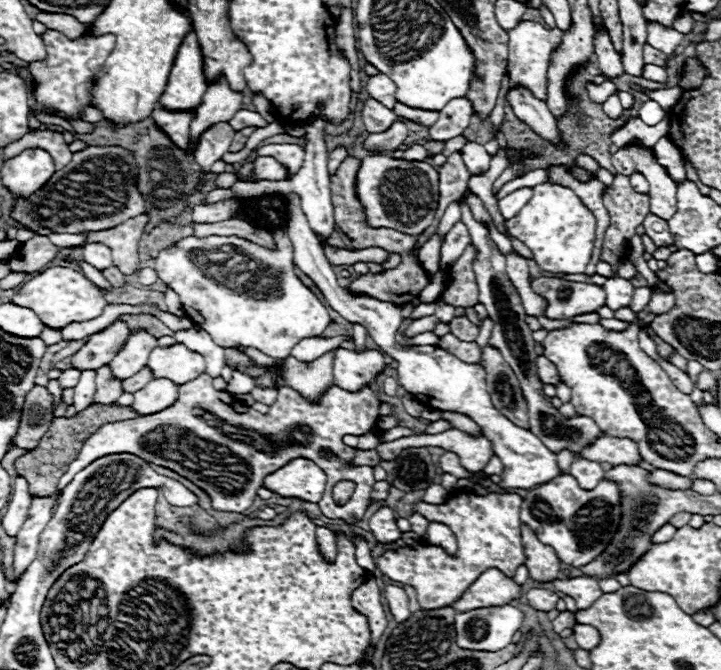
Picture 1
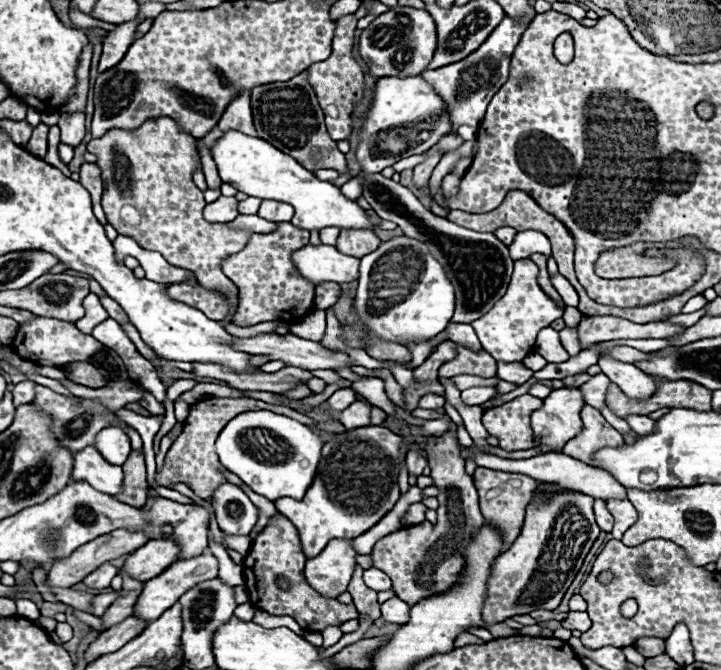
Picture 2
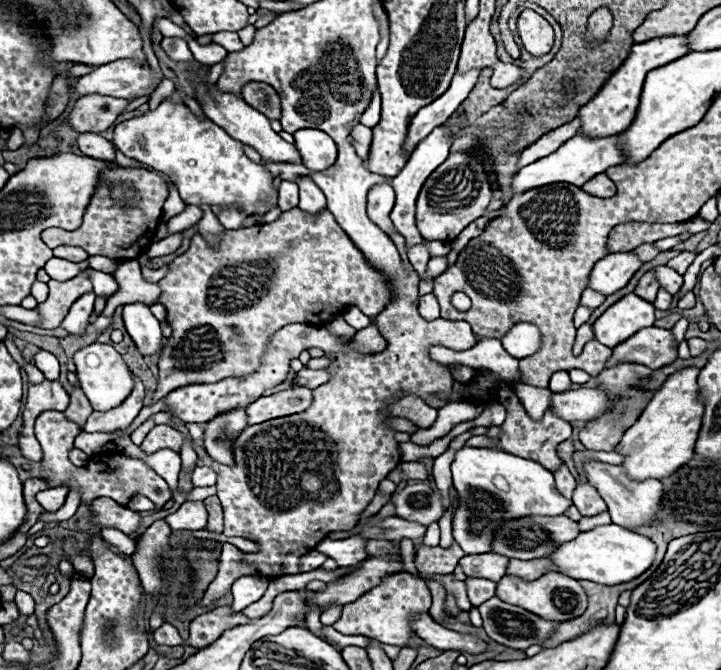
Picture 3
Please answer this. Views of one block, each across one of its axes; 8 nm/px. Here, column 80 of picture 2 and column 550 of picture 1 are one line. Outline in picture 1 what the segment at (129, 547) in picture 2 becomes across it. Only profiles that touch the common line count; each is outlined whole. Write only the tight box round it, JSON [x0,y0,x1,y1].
[522,524,560,582]

